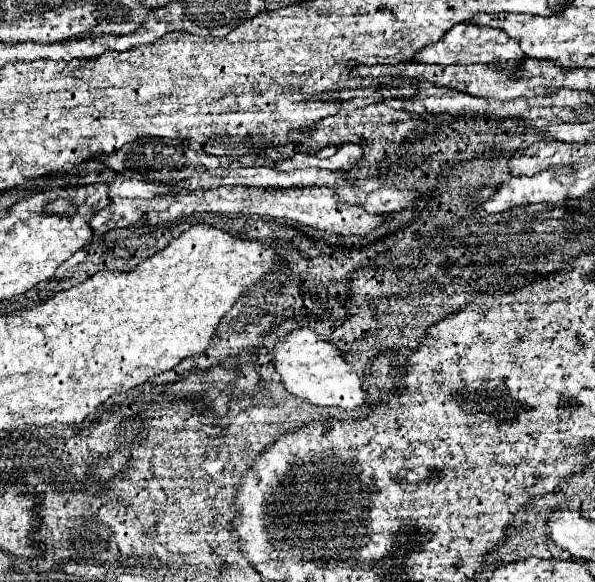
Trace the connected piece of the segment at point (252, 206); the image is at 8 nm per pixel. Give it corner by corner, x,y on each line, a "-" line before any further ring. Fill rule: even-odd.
115,176
109,184
109,198
111,204
99,210
91,218
91,228
95,234
105,234
113,228
127,228
127,226
143,226
151,222
151,226
179,218
179,214
193,214
193,212
221,212
221,214
257,214
257,216
271,216
271,218
289,218
317,230
329,234
357,234
365,236
371,230
383,224
383,216
367,214
361,206
347,206
337,200
333,188
247,188
247,186
223,186
215,190
185,190
169,184
147,184
141,180
131,180
125,176

